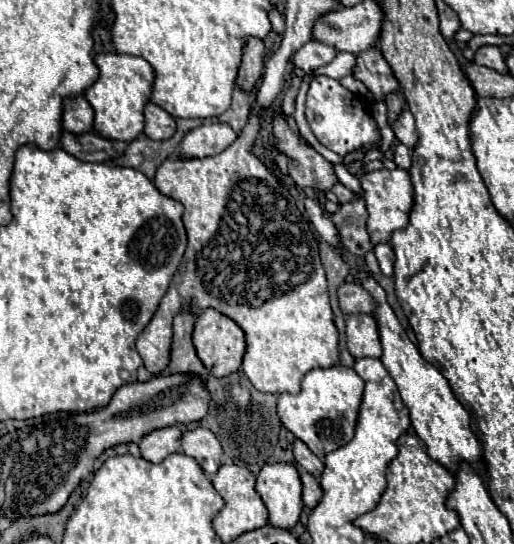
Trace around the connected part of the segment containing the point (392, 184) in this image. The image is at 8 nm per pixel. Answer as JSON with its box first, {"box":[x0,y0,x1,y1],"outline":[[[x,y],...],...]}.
{"box":[361,168,413,244],"outline":[[[387,168],[373,170],[363,176],[361,188],[365,192],[365,204],[369,212],[367,228],[369,228],[371,242],[373,244],[389,242],[393,232],[403,230],[409,224],[409,212],[413,208],[413,184],[409,172],[404,169],[388,170]]]}

